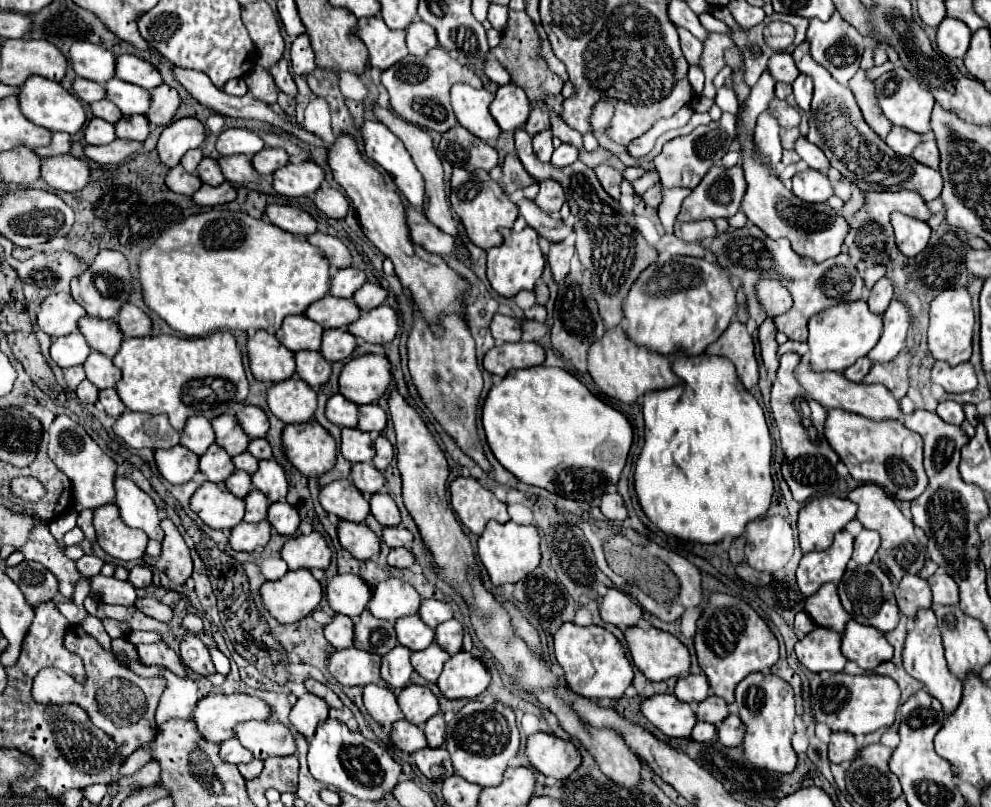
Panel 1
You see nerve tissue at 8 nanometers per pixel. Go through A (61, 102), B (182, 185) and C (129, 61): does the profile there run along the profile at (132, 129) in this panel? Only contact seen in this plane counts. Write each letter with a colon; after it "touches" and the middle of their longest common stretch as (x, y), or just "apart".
A: apart
B: apart
C: apart

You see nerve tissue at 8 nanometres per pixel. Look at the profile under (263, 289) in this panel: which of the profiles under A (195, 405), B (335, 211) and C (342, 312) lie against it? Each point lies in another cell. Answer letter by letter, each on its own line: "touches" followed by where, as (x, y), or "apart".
A: touches (208, 333)
B: apart
C: touches (316, 300)

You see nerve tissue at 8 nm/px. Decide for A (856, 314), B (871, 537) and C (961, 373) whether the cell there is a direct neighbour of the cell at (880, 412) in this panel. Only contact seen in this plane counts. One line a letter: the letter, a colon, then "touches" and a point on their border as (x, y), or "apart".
A: touches (831, 370)
B: apart
C: apart

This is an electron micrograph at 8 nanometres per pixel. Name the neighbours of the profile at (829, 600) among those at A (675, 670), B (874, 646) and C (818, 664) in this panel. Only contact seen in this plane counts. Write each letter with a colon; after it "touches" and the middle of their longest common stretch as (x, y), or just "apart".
A: apart
B: touches (845, 625)
C: touches (829, 628)

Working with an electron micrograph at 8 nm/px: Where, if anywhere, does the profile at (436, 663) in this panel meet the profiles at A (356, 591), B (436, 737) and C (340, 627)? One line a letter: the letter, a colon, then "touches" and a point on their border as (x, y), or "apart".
A: apart
B: apart
C: apart

